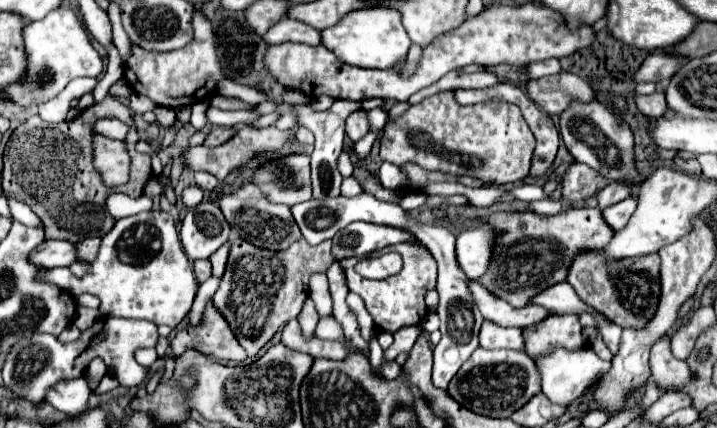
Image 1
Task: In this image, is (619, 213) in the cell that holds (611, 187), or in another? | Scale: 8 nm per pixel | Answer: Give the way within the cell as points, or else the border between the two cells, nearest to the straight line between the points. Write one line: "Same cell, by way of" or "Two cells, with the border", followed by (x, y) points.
Two cells, with the border (602, 211), (608, 208), (608, 206), (613, 206), (614, 204), (617, 204), (618, 202), (621, 202), (622, 200), (628, 198), (628, 196), (632, 195)

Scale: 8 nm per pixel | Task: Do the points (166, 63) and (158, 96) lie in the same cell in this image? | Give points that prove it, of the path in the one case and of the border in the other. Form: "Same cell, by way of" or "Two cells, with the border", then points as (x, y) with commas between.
Same cell, by way of (161, 80)

